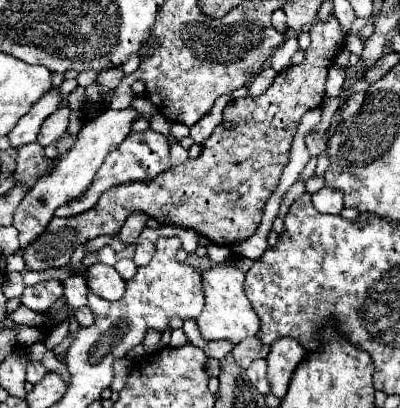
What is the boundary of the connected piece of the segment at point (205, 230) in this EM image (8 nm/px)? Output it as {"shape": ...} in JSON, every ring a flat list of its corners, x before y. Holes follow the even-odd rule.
{"shape":[[330,16,326,22,312,24,312,44,306,50,304,62,278,72,276,80,262,96,232,100,224,108,222,124,218,124,202,144,198,158,188,158,184,164,172,166,150,182,114,186,106,190,100,202,84,214,72,218,54,216,44,234,22,252,26,270,40,272,66,266,76,246,84,240,118,232,130,212,144,212,160,224,192,228,210,242,224,246,232,246,242,238,252,236,262,220,264,204,276,190,288,162,298,120,308,110,322,104,328,66,342,52,344,44,346,34,342,32,336,16],[228,122,232,122,234,128,226,128]]}

